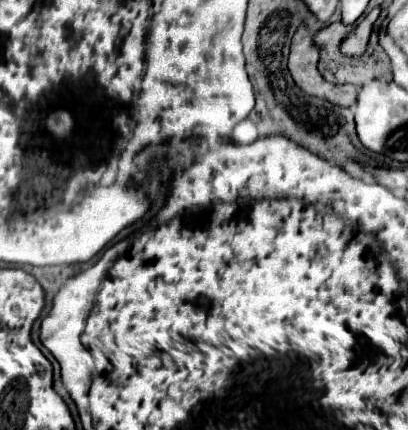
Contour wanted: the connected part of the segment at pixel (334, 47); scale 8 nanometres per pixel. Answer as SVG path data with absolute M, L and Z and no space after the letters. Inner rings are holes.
M340 21L324 27L322 31L318 31L314 35L314 43L318 45L320 49L320 63L318 63L318 71L320 75L330 81L330 83L336 83L336 85L342 85L342 83L350 83L354 87L362 87L364 83L372 81L372 79L380 79L380 77L386 77L388 79L392 77L392 71L390 71L390 57L386 55L386 51L380 47L380 45L368 45L366 51L362 55L356 55L356 57L350 57L350 55L344 55L340 51L340 45L344 41L344 37L352 31L354 25L342 25Z

